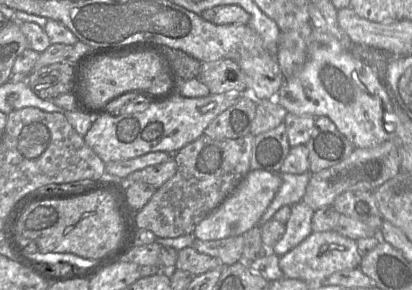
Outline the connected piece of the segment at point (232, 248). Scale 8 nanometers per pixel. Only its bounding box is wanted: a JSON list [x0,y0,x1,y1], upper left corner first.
[192,235,243,266]

